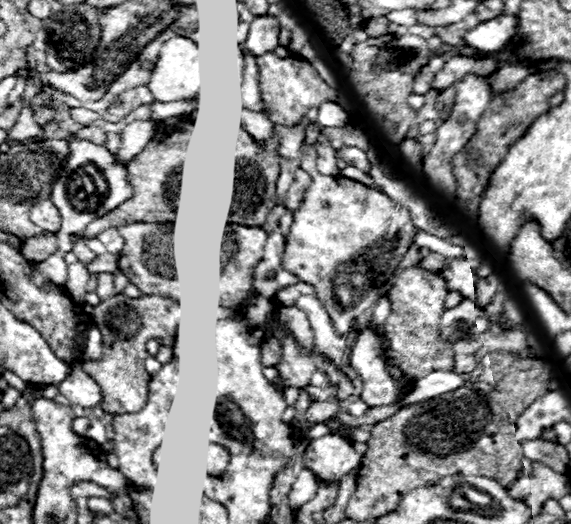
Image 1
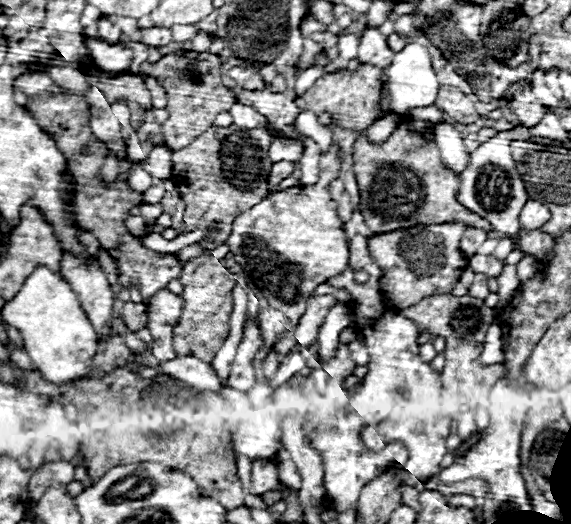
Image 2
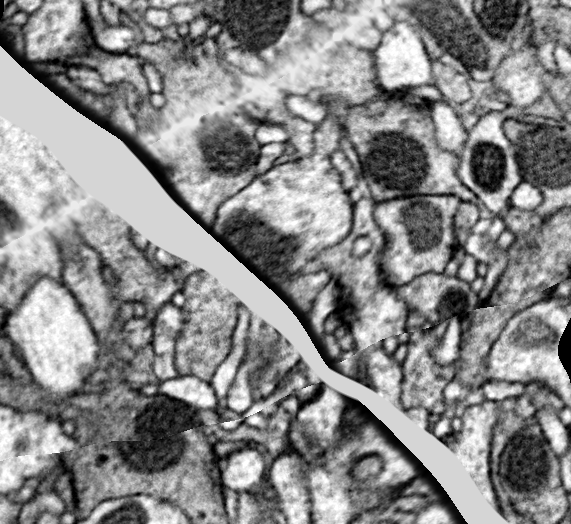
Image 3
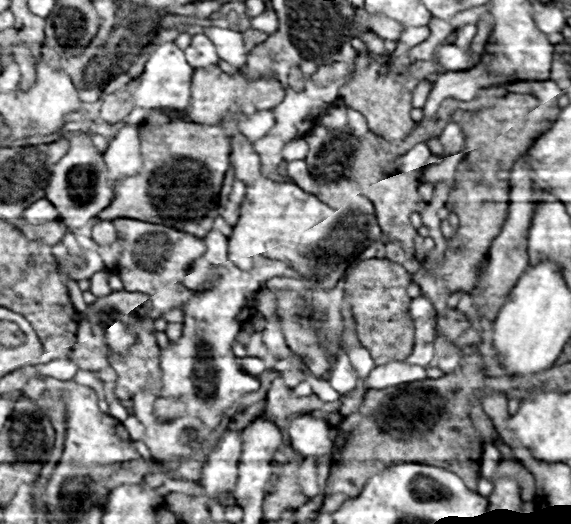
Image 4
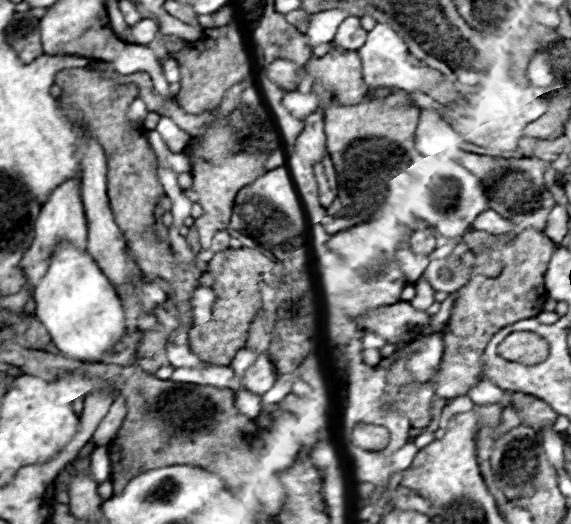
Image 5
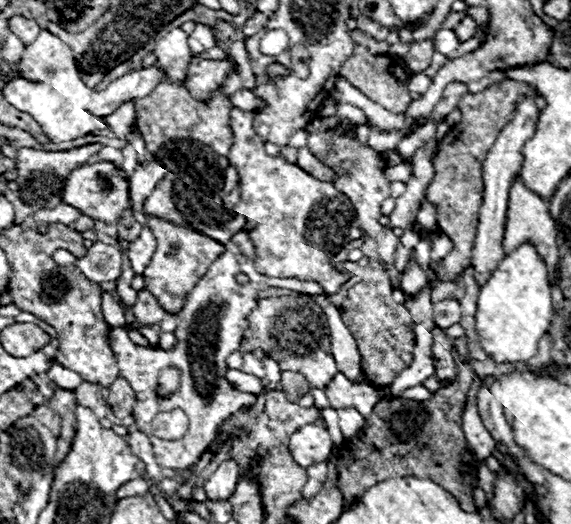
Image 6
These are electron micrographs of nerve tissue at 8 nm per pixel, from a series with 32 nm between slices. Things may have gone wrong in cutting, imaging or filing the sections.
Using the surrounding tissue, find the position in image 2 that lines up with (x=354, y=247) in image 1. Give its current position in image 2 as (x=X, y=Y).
(x=284, y=252)

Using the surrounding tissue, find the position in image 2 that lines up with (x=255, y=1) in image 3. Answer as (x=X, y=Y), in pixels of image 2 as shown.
(x=257, y=20)

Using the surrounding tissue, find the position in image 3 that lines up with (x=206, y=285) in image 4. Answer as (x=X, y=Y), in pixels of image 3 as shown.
(x=392, y=278)

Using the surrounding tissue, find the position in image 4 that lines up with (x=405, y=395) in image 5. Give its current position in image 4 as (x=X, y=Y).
(x=139, y=368)

